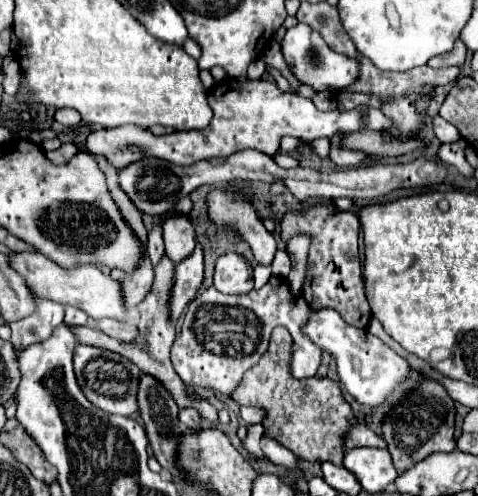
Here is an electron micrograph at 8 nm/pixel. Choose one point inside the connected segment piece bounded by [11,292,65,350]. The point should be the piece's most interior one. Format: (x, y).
(47, 315)

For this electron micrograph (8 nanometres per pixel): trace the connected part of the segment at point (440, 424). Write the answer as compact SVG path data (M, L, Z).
M423 376L421 384L383 416L381 428L395 468L405 472L429 454L455 450L455 402L437 380Z

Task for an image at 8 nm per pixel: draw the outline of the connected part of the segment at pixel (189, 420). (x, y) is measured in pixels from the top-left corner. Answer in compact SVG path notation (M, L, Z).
M185 408L179 412L179 420L187 426L187 428L193 428L197 432L197 428L201 428L201 418L197 416L197 410L193 408Z

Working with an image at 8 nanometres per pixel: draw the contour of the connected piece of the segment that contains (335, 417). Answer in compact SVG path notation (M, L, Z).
M275 328L271 334L271 342L269 342L269 350L261 356L259 364L251 370L245 372L239 388L233 392L233 400L237 400L241 406L257 406L257 408L265 408L267 410L267 418L263 420L265 426L265 436L275 438L279 444L283 444L285 448L289 448L295 456L309 460L309 462L333 462L333 464L341 464L343 462L343 436L345 432L357 422L353 418L351 406L345 402L341 388L337 382L333 380L321 380L321 378L305 378L305 380L297 380L291 376L289 372L289 360L291 360L291 336L287 328Z

